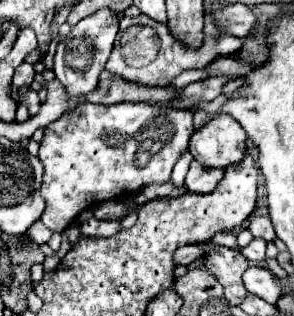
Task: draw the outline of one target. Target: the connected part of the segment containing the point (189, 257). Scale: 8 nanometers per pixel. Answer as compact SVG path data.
M194 244L194 246L184 246L176 250L176 266L190 266L194 260L198 260L202 256L202 250Z

